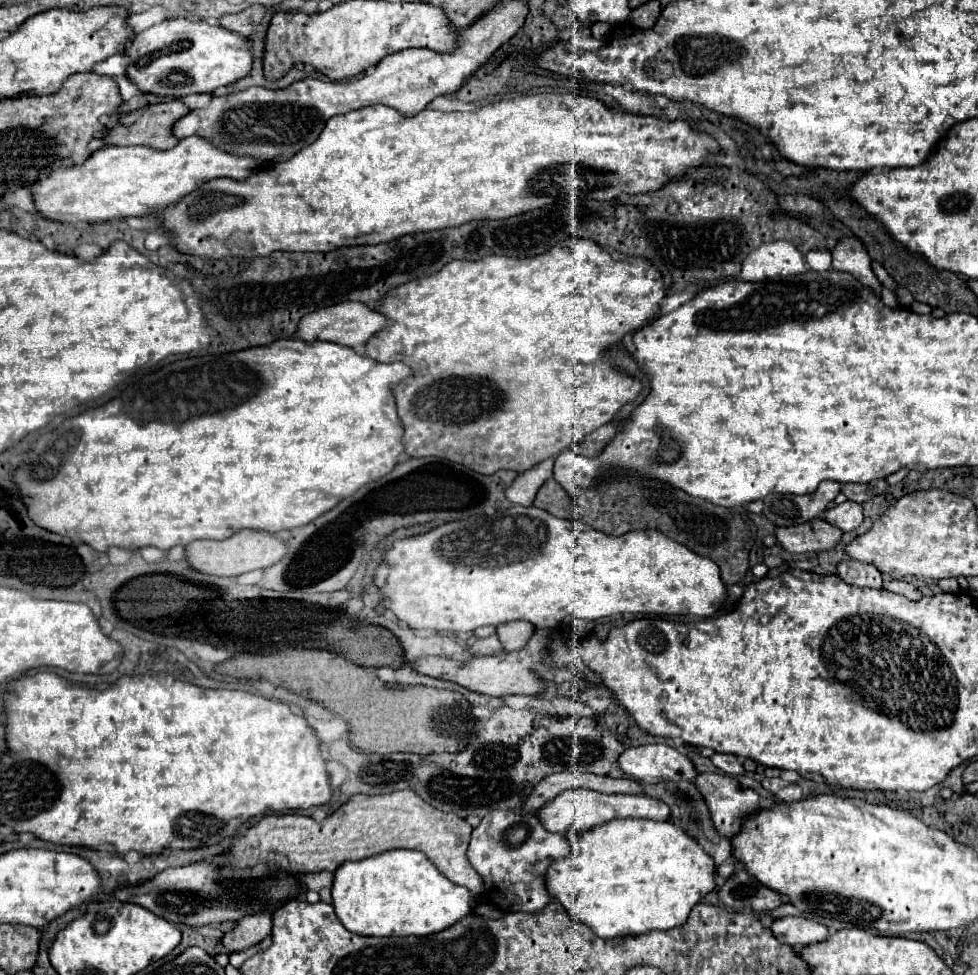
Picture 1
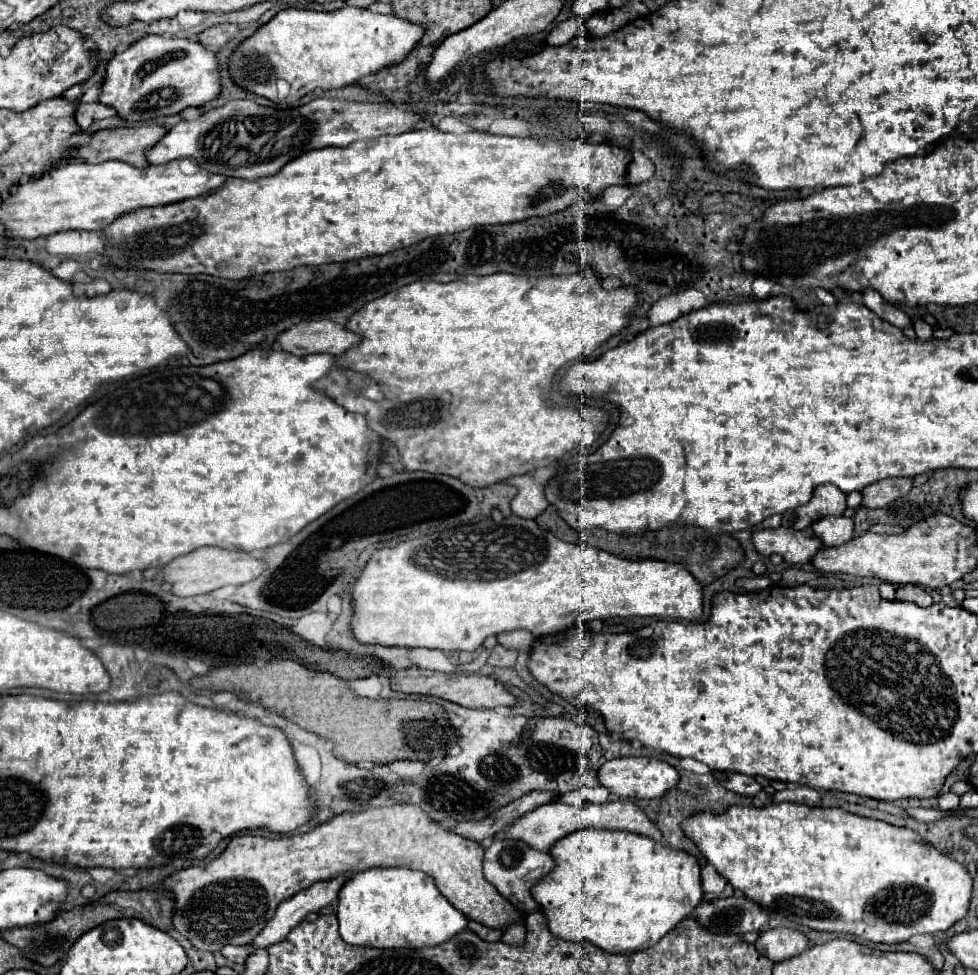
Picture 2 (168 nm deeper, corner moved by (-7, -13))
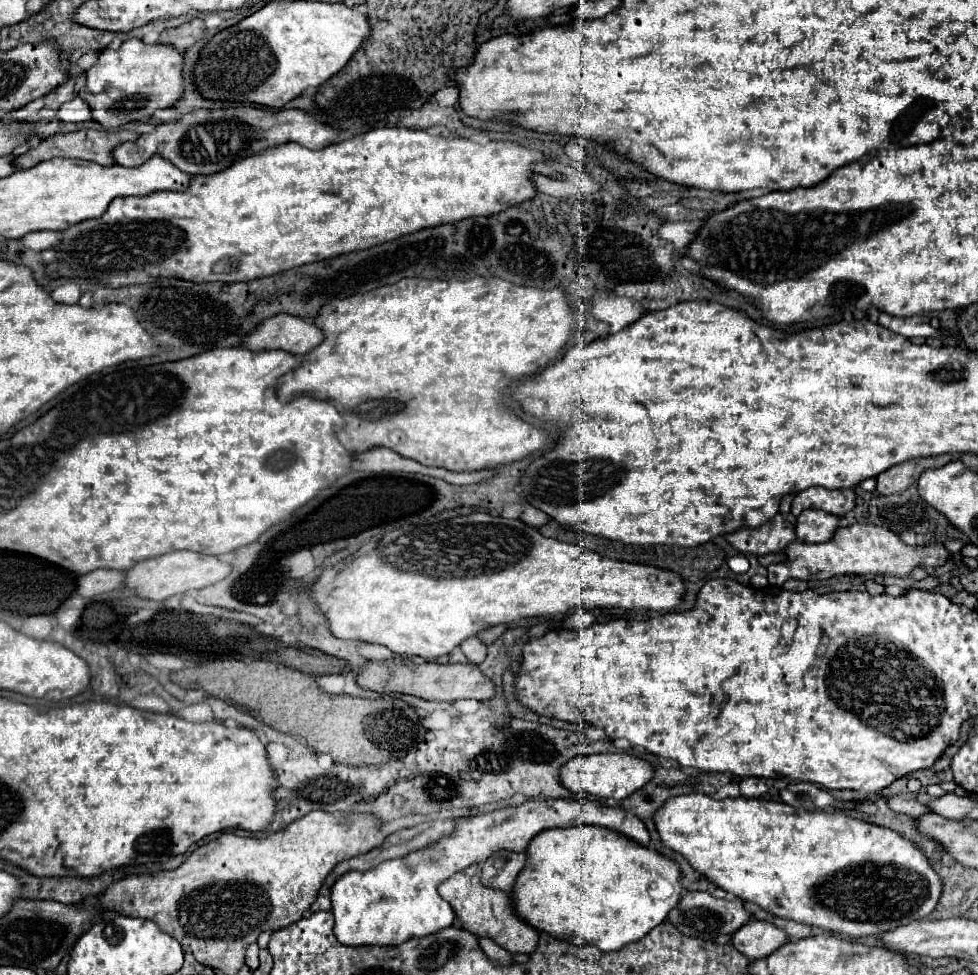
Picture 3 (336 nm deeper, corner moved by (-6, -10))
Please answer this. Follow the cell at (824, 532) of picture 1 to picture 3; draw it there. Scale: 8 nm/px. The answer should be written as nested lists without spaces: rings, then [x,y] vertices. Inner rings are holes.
[[[777,513],[761,527],[741,527],[733,533],[727,533],[725,539],[741,553],[767,555],[773,551],[783,551],[791,541],[795,541],[793,529],[795,517],[791,513]]]

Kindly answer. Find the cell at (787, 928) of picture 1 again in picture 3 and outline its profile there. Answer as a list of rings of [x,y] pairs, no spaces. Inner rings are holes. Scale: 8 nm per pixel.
[[[751,919],[745,927],[739,927],[731,935],[731,945],[739,949],[747,959],[761,959],[771,955],[787,941],[787,933],[769,921]]]

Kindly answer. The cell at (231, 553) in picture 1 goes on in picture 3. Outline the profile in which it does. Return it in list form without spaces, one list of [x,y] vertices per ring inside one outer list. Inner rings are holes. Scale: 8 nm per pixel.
[[[173,551],[159,557],[143,559],[135,563],[131,569],[125,571],[125,589],[133,589],[135,595],[141,595],[141,599],[151,601],[165,601],[171,595],[179,595],[191,589],[203,589],[211,583],[217,583],[229,575],[231,565],[225,561],[219,561],[213,555],[193,553],[193,551]]]

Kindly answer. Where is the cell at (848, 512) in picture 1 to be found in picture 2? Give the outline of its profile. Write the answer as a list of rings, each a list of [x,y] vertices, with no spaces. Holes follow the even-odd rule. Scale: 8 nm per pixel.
[[[826,516],[814,522],[812,530],[824,546],[842,546],[854,538],[854,520],[846,516]]]

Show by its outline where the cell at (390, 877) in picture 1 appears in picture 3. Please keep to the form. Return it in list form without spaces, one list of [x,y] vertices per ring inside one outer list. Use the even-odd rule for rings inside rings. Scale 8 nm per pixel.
[[[529,799],[517,807],[501,807],[495,811],[473,811],[471,815],[463,815],[455,819],[455,827],[451,835],[443,835],[439,841],[425,845],[423,849],[409,853],[401,859],[389,859],[379,863],[377,867],[369,871],[347,871],[341,875],[335,885],[331,887],[331,903],[333,903],[333,915],[335,915],[335,937],[349,947],[361,947],[361,945],[401,945],[411,937],[425,937],[429,933],[437,933],[439,929],[445,929],[453,925],[455,913],[451,905],[437,893],[439,883],[449,879],[453,873],[471,867],[473,863],[485,863],[493,853],[497,851],[525,851],[529,841],[553,827],[575,827],[575,825],[599,825],[613,831],[619,831],[621,835],[627,835],[629,839],[637,841],[639,845],[649,845],[649,833],[639,817],[633,813],[621,809],[621,807],[603,807],[597,801],[591,799]]]

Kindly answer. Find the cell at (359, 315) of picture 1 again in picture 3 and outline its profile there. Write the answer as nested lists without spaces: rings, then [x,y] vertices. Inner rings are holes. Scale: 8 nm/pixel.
[[[281,313],[275,315],[273,319],[265,319],[261,327],[245,335],[241,347],[249,351],[281,349],[293,355],[305,355],[307,351],[317,347],[321,339],[323,339],[321,329],[317,329],[313,323],[301,317]]]

